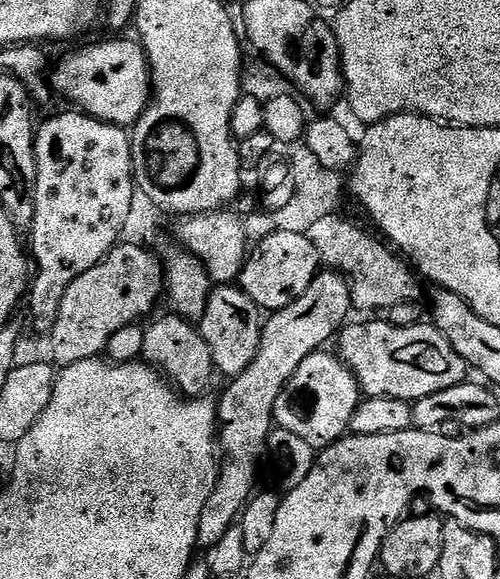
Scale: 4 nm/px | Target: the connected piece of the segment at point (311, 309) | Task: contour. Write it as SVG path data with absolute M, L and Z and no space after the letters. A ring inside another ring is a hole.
M331 269L321 270L314 277L314 281L310 281L310 289L306 289L306 293L302 293L302 297L298 297L298 301L294 301L290 305L286 305L286 309L281 311L273 311L263 320L264 328L262 329L262 341L258 345L258 353L254 357L254 361L250 361L250 365L242 372L240 375L235 376L231 380L232 383L224 391L224 396L218 399L216 403L216 422L218 424L218 447L222 452L222 459L224 459L228 464L221 466L219 468L216 484L214 485L214 493L210 493L210 501L206 501L206 506L202 509L202 517L198 517L198 537L196 538L197 548L200 549L210 549L214 545L218 545L218 541L222 541L222 537L226 537L226 533L230 533L232 527L237 526L240 514L244 512L244 506L248 503L249 499L252 498L254 492L257 490L256 478L260 475L260 462L263 464L266 459L266 452L268 450L268 434L274 430L274 420L276 418L276 402L278 397L282 393L282 389L286 389L286 385L290 381L290 377L294 377L294 373L298 369L298 365L302 365L302 361L306 361L306 357L310 357L315 351L327 348L329 346L328 342L335 340L339 336L342 328L349 322L350 316L348 314L353 314L354 308L352 305L352 294L348 288L348 281L340 274L339 271L334 271Z

